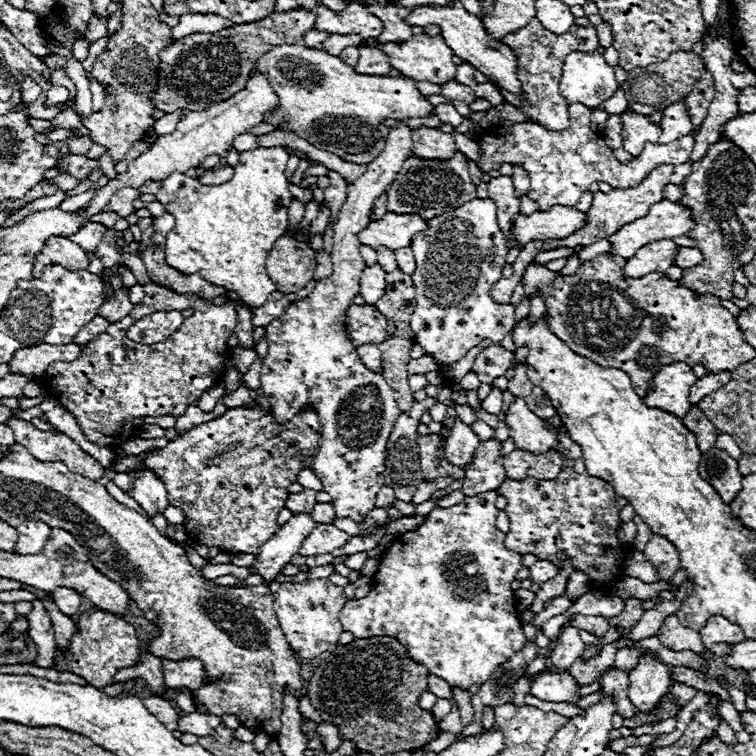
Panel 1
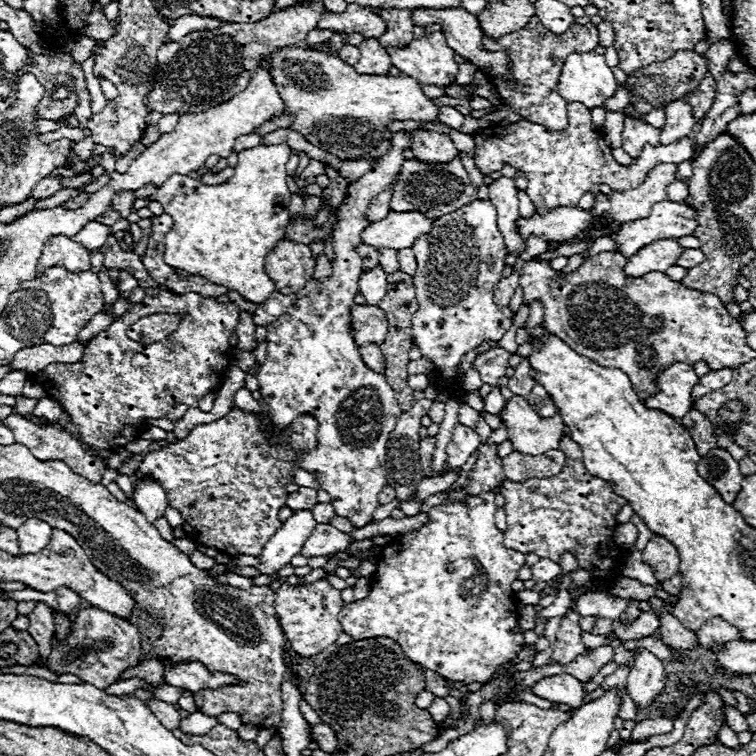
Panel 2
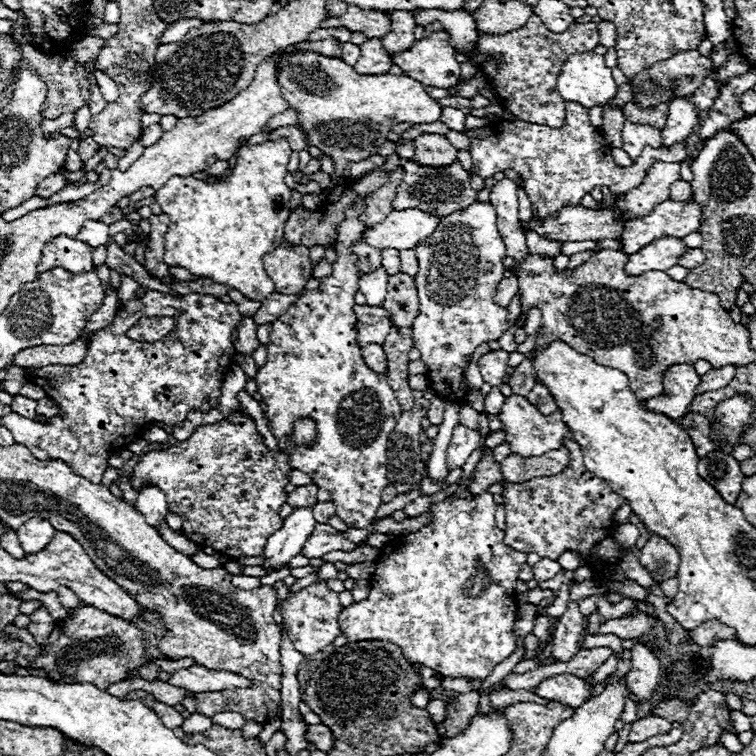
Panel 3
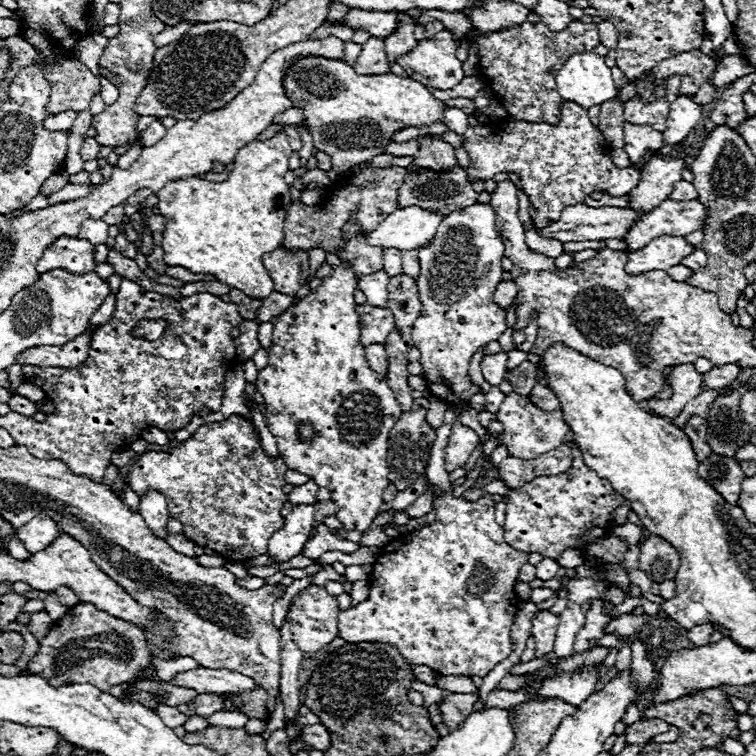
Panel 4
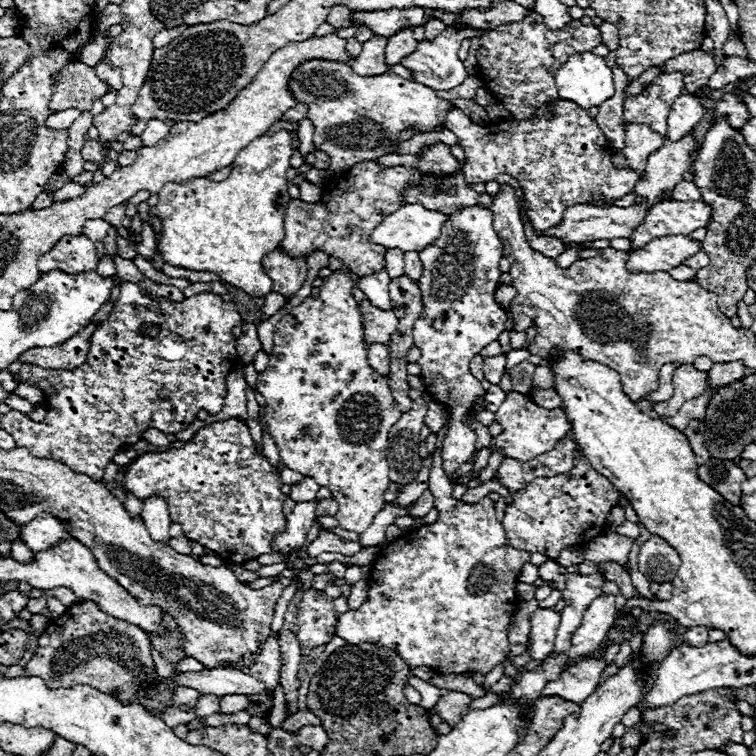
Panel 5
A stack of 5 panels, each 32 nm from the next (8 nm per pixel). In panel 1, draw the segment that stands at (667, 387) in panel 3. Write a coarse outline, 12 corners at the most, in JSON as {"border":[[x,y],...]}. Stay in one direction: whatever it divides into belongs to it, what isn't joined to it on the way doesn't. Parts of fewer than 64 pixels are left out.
{"border":[[664,366],[650,382],[644,404],[674,416],[690,410],[696,376],[690,366]]}

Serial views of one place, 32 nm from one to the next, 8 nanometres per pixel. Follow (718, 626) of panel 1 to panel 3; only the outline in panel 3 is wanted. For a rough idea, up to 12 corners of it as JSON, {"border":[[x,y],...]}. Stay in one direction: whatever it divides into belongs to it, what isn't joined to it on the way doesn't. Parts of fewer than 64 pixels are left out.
{"border":[[708,620],[690,634],[698,646],[734,640],[736,632],[720,620]]}

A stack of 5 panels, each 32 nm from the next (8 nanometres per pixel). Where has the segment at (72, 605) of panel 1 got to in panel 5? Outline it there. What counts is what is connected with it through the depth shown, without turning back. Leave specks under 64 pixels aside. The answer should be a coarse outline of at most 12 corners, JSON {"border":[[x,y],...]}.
{"border":[[70,588],[48,590],[48,596],[56,596],[68,608],[78,602]]}

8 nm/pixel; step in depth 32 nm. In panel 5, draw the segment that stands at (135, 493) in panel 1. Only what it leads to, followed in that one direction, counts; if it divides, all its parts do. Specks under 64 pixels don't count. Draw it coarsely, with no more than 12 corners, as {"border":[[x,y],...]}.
{"border":[[164,498],[142,500],[142,518],[154,540],[168,542]]}

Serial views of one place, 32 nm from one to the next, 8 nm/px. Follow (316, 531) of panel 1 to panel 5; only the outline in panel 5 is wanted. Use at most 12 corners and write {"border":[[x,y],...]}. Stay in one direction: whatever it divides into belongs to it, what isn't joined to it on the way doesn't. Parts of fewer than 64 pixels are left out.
{"border":[[320,528],[318,538],[308,544],[310,558],[322,552],[356,554],[362,546]]}

